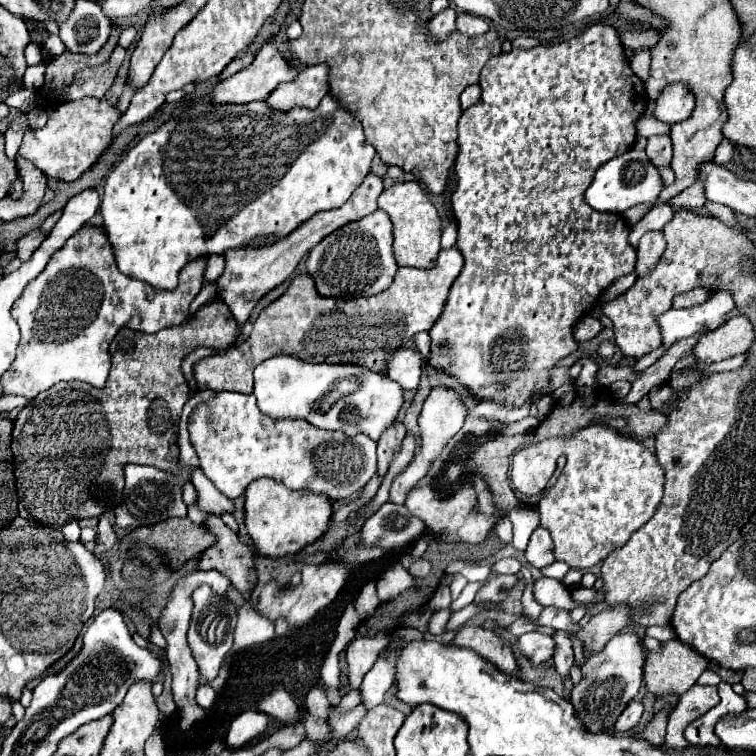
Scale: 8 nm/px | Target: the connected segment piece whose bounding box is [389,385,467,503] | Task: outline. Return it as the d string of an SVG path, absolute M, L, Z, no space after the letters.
M437 385L435 389L431 389L431 393L427 395L425 403L423 403L423 409L421 409L421 415L419 415L419 433L421 433L421 453L417 453L413 457L413 461L407 465L407 469L395 477L393 485L391 485L391 491L389 491L389 501L391 503L403 503L405 501L405 495L407 491L411 491L415 487L415 483L425 477L431 461L441 453L443 445L463 427L463 421L465 421L465 415L467 415L467 407L465 407L465 399L461 393L457 393L455 389L449 389L445 385Z

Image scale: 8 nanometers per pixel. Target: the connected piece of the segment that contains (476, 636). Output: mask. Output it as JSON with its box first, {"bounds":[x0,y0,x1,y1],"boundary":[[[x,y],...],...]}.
{"bounds":[451,625,517,675],"boundary":[[[467,625],[455,635],[451,645],[459,647],[459,649],[475,651],[477,655],[489,659],[503,673],[509,673],[509,675],[517,673],[517,663],[515,663],[509,643],[505,643],[493,631],[485,631],[481,627]]]}

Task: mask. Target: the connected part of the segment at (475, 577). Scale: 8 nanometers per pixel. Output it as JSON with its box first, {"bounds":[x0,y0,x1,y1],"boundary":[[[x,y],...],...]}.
{"bounds":[461,565,489,583],"boundary":[[[469,565],[461,571],[461,575],[467,577],[467,581],[471,581],[471,583],[475,583],[475,581],[481,583],[489,577],[489,567],[487,565]]]}

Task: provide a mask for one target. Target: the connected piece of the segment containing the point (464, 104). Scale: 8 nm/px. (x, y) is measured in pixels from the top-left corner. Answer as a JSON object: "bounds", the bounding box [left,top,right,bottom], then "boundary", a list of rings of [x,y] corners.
{"bounds":[461,85,481,109],"boundary":[[[469,85],[469,87],[461,93],[461,109],[467,109],[467,107],[475,105],[475,103],[479,101],[479,93],[481,93],[479,85]]]}

